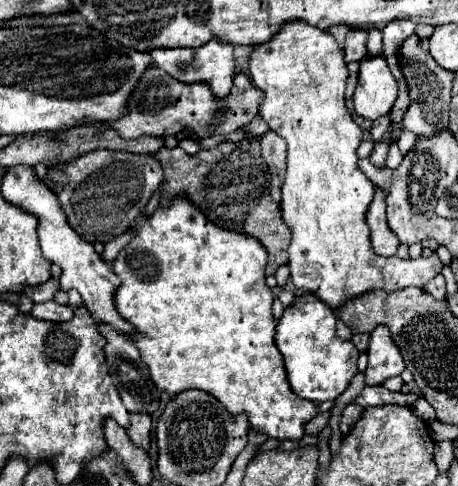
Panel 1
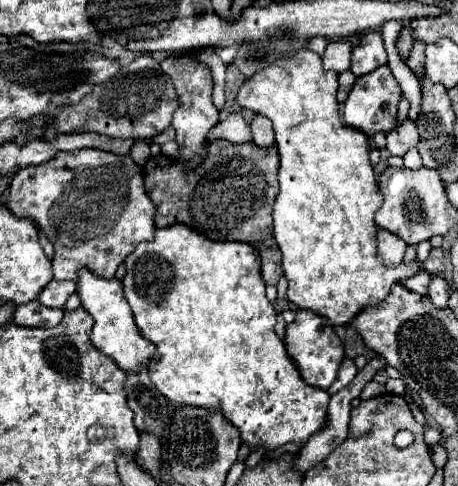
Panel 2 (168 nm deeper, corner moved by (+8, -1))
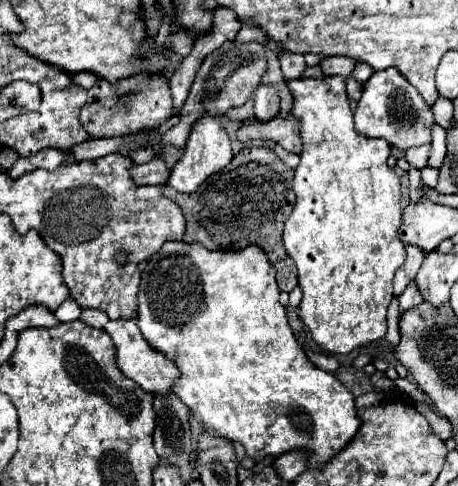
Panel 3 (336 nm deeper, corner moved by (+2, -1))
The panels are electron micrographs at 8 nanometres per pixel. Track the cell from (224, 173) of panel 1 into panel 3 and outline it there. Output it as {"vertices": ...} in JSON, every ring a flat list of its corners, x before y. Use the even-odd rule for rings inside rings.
{"vertices":[[244,147,230,165,210,175,198,191,182,195,170,185,164,185,162,195,178,203,186,217,186,233,182,241,198,241,214,251,238,251,246,245,260,245,278,273,280,291,292,291,298,285,296,267,282,245,284,221,294,207,292,169,268,147]]}

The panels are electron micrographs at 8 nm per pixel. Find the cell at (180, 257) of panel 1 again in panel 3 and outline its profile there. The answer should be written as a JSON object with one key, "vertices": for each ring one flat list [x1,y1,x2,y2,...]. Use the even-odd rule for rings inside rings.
{"vertices":[[168,241,162,245,158,255,150,257,146,261,146,267,142,271,140,279,140,291,138,291,138,327,144,335,144,339,156,349,162,351,170,361,174,361,180,369,180,377,172,385,172,393,194,413,202,419,204,427,218,437,224,437,228,441,238,441,246,447,246,455,252,457,254,461,262,461,266,455,282,455,292,449,306,449,310,451,310,467,320,467,326,461,330,461,340,449,344,449,346,443,354,437,354,433,360,427,360,419,356,415,354,407,354,395,330,373,318,369,314,363,308,361,304,355,302,347,298,345,288,319,286,319,286,309,278,303,278,285,276,285,276,271,272,269,266,253,258,249,258,245,248,245,246,249,240,251,210,251,204,245,198,243,184,243,184,241]]}

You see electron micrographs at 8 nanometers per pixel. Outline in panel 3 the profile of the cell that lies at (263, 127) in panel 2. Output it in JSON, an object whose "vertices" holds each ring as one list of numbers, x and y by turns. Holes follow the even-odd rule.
{"vertices":[[260,85,256,91,256,99,254,99,254,115,260,121,272,121,278,115,280,109,280,99,278,93,268,87,268,85]]}

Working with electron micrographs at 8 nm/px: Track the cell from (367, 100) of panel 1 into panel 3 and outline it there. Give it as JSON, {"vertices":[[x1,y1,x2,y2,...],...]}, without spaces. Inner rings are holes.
{"vertices":[[398,69,374,71,374,75,364,83,362,97,354,111,354,127,366,137,382,137,390,145,406,151,414,145,430,143,430,125,434,123,430,107,418,95,418,91,398,73]]}

